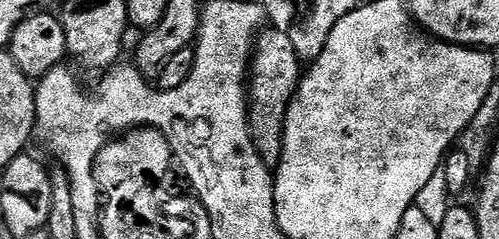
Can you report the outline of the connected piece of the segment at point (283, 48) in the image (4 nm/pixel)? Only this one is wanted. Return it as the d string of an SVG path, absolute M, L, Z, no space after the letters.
M268 28L259 35L250 59L250 77L246 82L248 127L252 133L252 143L258 156L270 168L275 168L280 162L284 121L302 77L302 61L295 54L288 33L284 28Z

